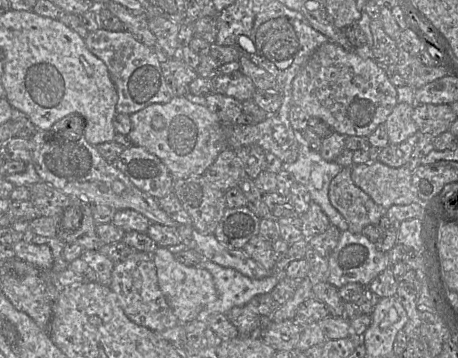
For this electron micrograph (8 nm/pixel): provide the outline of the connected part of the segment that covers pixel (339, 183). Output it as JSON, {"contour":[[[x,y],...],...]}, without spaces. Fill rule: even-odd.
{"contour":[[[352,167],[343,169],[331,180],[328,196],[331,205],[343,216],[348,230],[362,234],[369,224],[378,224],[386,210],[377,205],[352,180]]]}

